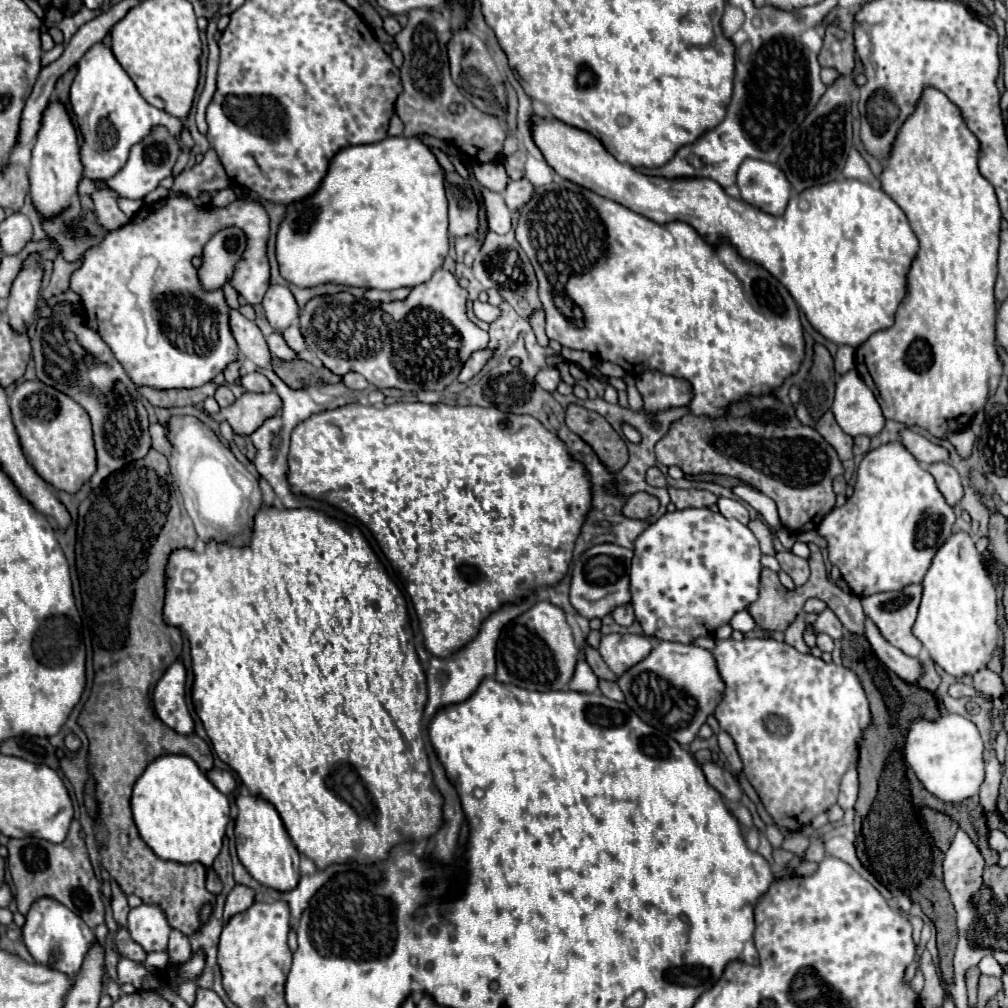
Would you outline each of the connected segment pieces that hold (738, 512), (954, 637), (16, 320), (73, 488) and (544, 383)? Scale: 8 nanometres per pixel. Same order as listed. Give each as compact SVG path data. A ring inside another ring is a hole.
M718 498L718 510L720 510L722 516L736 518L736 520L742 522L744 526L750 522L748 510L746 510L738 500L732 500L732 498Z
M966 532L952 534L938 548L932 560L932 566L922 580L922 586L924 586L922 604L920 604L918 618L912 632L924 644L930 658L954 678L974 676L978 670L986 668L990 658L994 656L994 650L998 648L998 632L1000 632L998 630L998 600L996 600L996 588L982 564L980 552L976 550L972 536L968 536Z
M38 252L28 254L26 260L22 262L20 274L16 276L16 280L12 284L8 308L6 308L8 322L14 330L24 330L32 322L42 276L44 276L44 268L42 268L40 254Z
M40 380L22 382L10 396L12 420L18 430L22 448L42 480L56 490L74 494L96 472L96 448L88 414L70 396L58 392Z
M544 368L536 374L536 382L546 390L546 392L554 392L558 388L558 384L562 382L560 378L560 370L558 368Z

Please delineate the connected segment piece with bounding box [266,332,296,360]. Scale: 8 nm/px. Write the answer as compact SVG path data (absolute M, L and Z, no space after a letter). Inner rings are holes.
M272 332L272 334L266 338L266 342L268 342L268 348L270 348L270 352L272 352L274 356L278 356L278 358L282 358L282 360L294 360L294 358L296 358L296 354L288 348L288 344L284 342L284 338L282 338L280 332Z

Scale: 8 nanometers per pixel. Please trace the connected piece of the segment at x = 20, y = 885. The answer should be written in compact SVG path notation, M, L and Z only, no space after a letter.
M74 820L64 842L52 844L38 838L22 838L8 842L8 870L16 886L16 902L22 914L28 914L28 908L40 896L48 896L76 912L92 930L104 922L104 904L100 900L100 882L94 876L88 850L84 854L84 840L80 836L80 822Z

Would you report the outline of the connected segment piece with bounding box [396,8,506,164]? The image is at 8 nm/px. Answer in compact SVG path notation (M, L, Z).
M416 8L408 12L408 24L396 36L396 44L404 54L404 64L400 68L404 90L396 100L396 114L404 122L404 136L428 134L438 140L450 140L472 156L472 162L496 162L502 158L506 132L496 118L480 112L468 102L452 82L448 64L448 42L452 36L452 22L438 10Z

